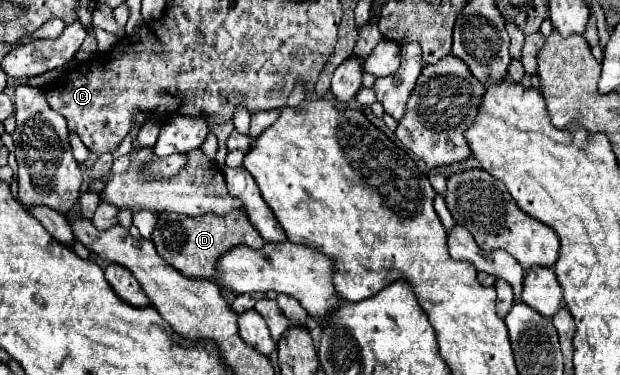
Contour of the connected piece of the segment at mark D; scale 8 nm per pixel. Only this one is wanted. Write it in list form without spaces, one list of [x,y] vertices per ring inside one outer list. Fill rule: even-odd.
[[[232,209],[226,215],[206,213],[200,217],[184,217],[184,215],[166,213],[166,211],[158,213],[158,223],[156,223],[156,229],[152,231],[150,241],[154,243],[160,257],[164,257],[174,269],[180,269],[180,273],[188,277],[204,277],[212,281],[216,273],[214,271],[216,261],[224,251],[240,243],[246,243],[252,249],[260,249],[264,245],[264,239],[260,237],[260,233],[256,233],[256,229],[252,227],[252,223],[248,221],[242,209]]]

